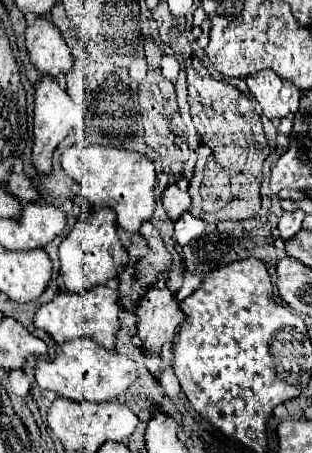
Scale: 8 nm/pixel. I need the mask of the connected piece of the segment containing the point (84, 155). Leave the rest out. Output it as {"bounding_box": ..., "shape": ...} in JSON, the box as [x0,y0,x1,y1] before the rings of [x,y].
{"bounding_box":[61,146,155,232],"shape":[[[69,146],[61,154],[61,166],[67,176],[71,176],[79,188],[81,196],[95,206],[109,206],[117,214],[117,224],[125,232],[139,232],[141,224],[153,216],[155,210],[155,168],[153,162],[131,150],[107,148],[107,146]]]}

